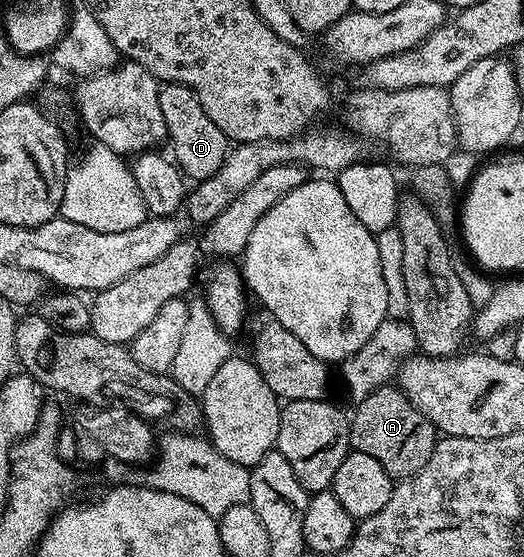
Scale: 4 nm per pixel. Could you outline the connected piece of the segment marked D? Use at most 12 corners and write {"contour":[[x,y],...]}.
{"contour":[[183,83],[159,86],[172,158],[187,180],[212,177],[228,140]]}

